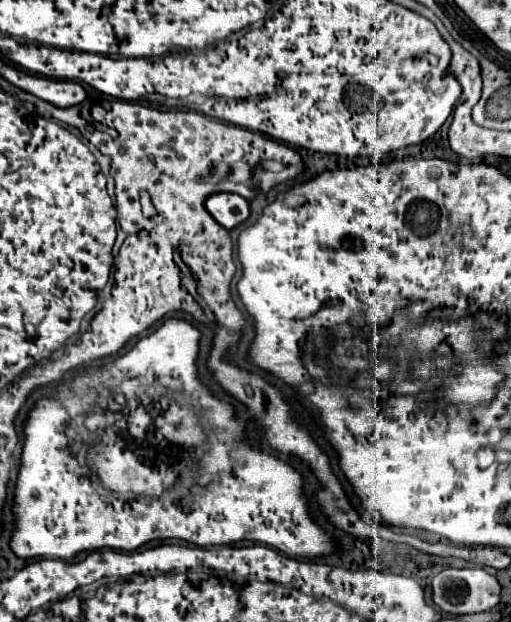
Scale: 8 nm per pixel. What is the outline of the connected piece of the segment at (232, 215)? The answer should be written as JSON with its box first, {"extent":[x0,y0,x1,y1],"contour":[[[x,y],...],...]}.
{"extent":[206,192,250,230],"contour":[[[216,192],[210,194],[206,200],[206,210],[226,228],[232,230],[240,222],[244,222],[250,214],[248,210],[248,200],[242,198],[240,194],[230,194],[230,192]]]}

